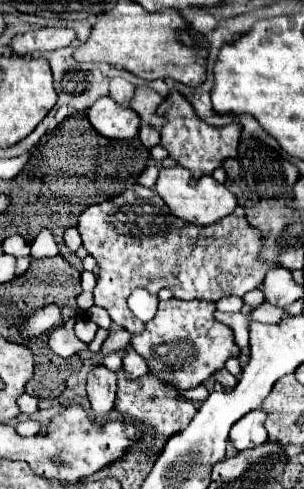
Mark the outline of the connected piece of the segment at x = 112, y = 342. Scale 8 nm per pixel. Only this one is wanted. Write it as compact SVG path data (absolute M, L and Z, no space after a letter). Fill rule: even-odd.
M119 329L119 331L111 333L111 335L109 335L109 339L107 339L107 343L103 343L103 347L101 347L101 353L99 353L99 355L107 355L107 353L109 353L109 351L113 351L113 349L125 347L125 345L129 343L129 339L131 339L131 335L129 335L125 329Z

